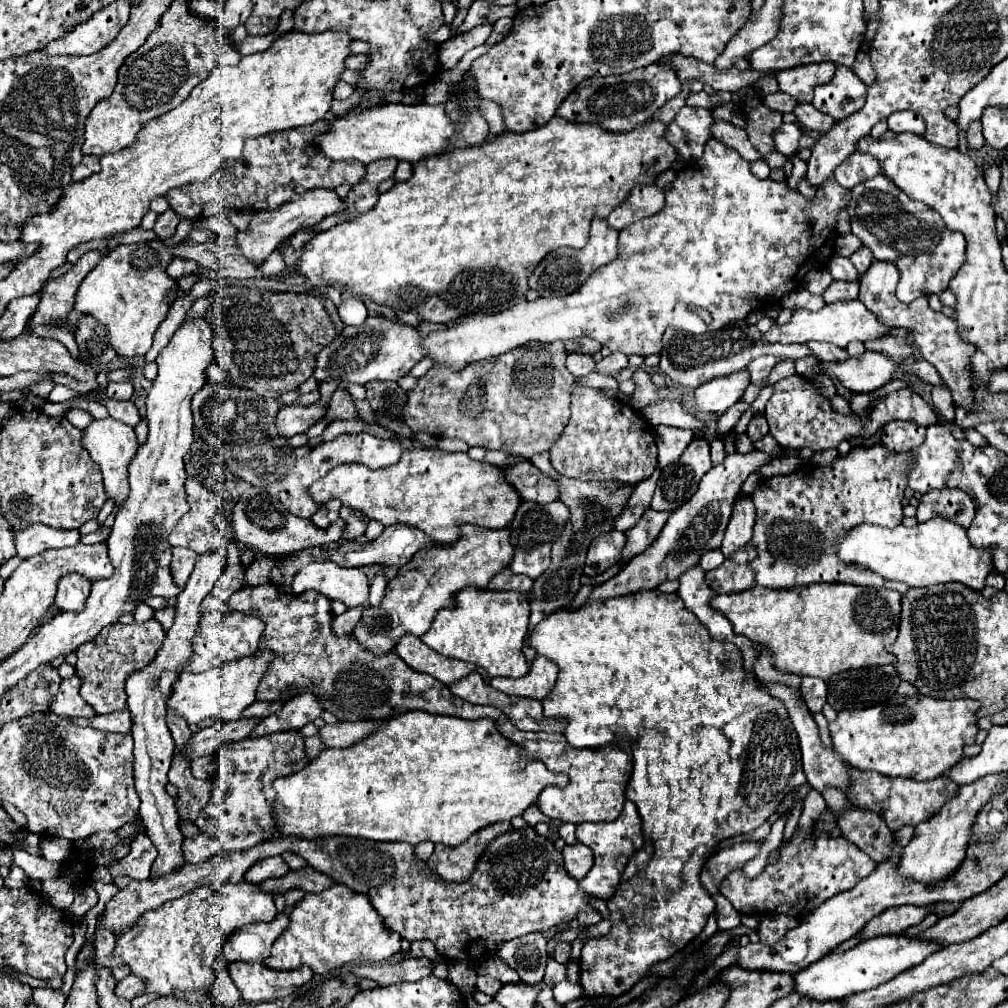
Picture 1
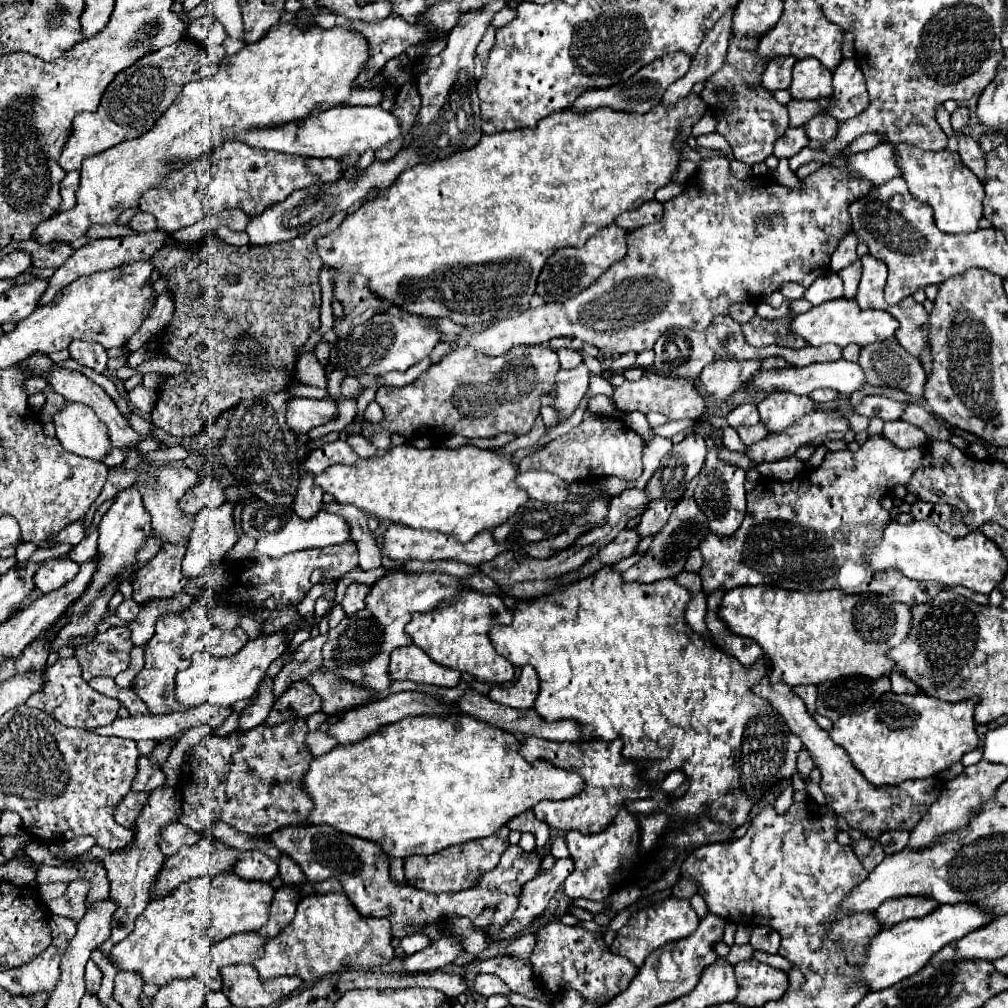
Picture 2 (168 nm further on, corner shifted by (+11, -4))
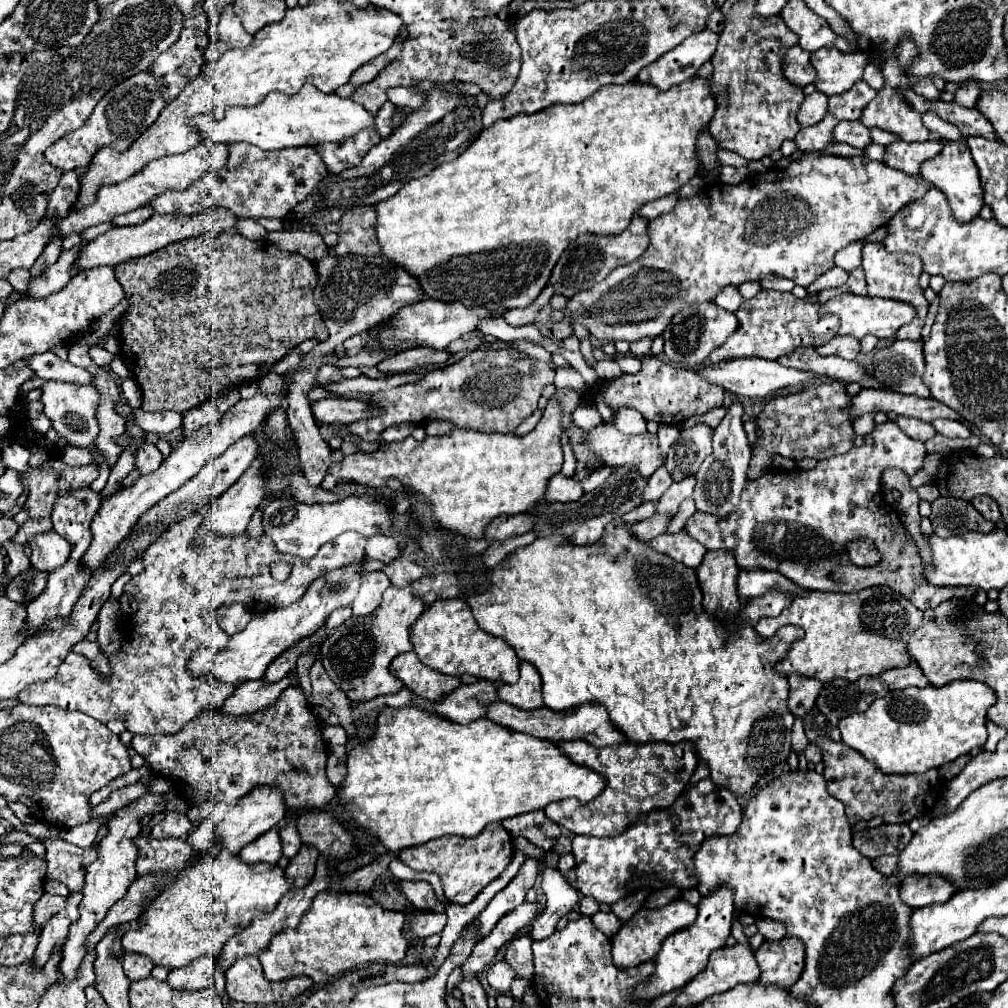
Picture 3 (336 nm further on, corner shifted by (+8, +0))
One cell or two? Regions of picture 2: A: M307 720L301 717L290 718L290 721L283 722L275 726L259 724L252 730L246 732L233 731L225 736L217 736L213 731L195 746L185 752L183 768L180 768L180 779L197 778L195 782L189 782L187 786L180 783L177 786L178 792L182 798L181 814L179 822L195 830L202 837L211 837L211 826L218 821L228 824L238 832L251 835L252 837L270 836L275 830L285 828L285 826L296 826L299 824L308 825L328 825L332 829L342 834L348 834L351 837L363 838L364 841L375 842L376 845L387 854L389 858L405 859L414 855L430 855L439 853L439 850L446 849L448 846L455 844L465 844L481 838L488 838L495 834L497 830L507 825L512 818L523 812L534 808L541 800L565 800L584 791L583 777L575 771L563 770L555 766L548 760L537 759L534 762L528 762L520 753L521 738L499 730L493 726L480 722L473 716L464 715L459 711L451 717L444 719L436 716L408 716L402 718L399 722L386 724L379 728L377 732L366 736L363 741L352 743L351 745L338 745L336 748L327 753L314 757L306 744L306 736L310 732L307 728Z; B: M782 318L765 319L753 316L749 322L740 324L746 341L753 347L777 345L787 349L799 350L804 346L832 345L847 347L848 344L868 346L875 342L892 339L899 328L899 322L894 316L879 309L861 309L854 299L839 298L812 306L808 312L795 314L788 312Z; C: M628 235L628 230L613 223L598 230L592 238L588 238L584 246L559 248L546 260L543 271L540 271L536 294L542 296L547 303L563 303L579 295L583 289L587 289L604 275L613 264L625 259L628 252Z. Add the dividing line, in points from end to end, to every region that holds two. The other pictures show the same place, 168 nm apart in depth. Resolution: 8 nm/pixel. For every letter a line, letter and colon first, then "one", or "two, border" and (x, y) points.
A: two, border (313, 756), (303, 775), (303, 790), (312, 803), (307, 822)
B: two, border (796, 314), (791, 320), (789, 329), (808, 344)
C: one

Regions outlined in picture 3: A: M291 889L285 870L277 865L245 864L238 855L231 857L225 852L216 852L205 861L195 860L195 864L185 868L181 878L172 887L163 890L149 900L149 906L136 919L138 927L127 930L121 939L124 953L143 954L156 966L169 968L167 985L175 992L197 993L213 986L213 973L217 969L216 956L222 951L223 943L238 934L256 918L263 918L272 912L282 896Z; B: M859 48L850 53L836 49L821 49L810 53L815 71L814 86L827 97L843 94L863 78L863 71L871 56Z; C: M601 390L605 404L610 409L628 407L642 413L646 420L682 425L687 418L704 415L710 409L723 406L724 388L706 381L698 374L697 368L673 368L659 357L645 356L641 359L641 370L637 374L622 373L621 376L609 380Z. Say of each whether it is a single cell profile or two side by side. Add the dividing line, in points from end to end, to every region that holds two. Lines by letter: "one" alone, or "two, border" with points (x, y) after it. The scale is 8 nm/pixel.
A: two, border (215, 956), (208, 953), (202, 954), (188, 965), (170, 970)
B: one
C: one

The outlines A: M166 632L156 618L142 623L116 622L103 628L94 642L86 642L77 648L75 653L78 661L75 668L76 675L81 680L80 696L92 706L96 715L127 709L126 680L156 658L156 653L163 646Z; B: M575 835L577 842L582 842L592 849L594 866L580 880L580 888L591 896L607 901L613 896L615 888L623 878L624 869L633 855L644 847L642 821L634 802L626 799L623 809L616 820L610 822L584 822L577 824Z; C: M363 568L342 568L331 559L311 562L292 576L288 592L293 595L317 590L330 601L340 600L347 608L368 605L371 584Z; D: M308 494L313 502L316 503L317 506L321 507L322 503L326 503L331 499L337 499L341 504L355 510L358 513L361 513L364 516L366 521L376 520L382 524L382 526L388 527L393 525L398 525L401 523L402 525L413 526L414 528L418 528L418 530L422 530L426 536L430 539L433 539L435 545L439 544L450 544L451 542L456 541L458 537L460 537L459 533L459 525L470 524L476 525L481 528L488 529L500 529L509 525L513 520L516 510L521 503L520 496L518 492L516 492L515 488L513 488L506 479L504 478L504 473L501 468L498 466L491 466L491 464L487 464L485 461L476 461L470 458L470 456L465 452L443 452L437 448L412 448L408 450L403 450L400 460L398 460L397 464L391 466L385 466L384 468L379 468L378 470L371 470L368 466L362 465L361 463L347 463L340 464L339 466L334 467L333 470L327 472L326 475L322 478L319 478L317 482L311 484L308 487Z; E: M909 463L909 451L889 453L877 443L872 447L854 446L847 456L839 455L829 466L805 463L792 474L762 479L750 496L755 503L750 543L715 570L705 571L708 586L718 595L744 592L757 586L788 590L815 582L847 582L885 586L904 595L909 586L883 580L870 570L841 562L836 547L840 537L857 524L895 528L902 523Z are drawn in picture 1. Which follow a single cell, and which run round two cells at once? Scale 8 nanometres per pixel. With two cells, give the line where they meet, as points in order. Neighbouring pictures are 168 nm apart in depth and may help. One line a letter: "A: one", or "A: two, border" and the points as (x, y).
A: one
B: one
C: one
D: one
E: one

